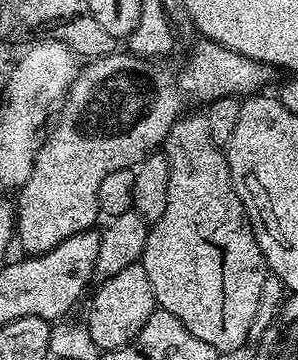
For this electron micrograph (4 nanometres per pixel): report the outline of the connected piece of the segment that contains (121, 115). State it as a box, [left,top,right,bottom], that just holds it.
[16,39,271,254]

